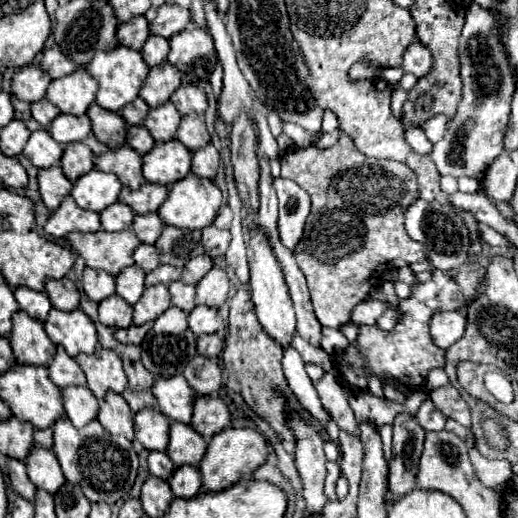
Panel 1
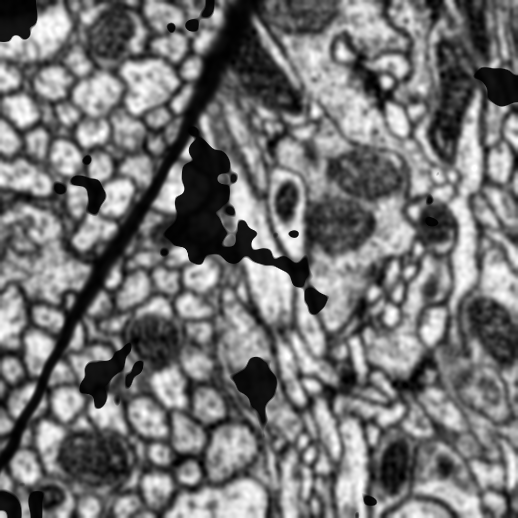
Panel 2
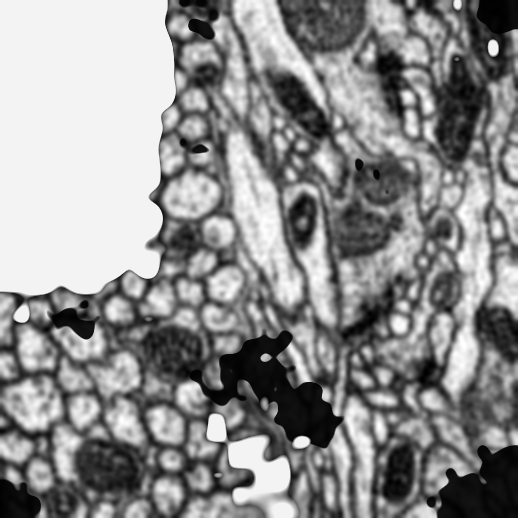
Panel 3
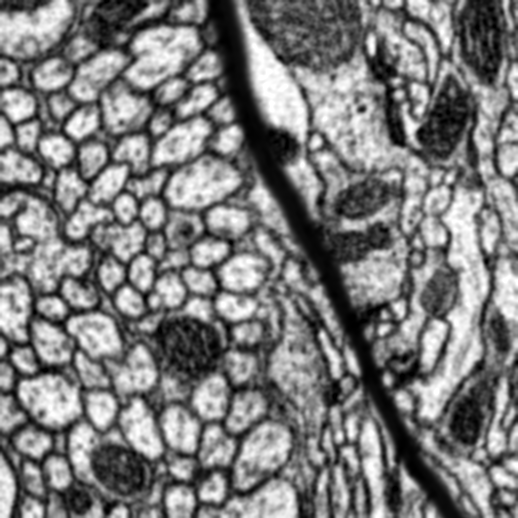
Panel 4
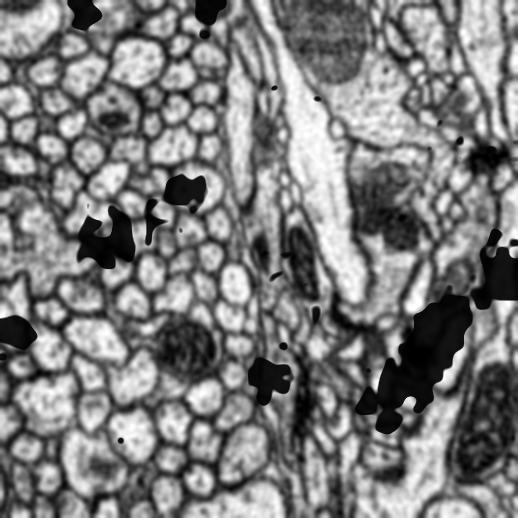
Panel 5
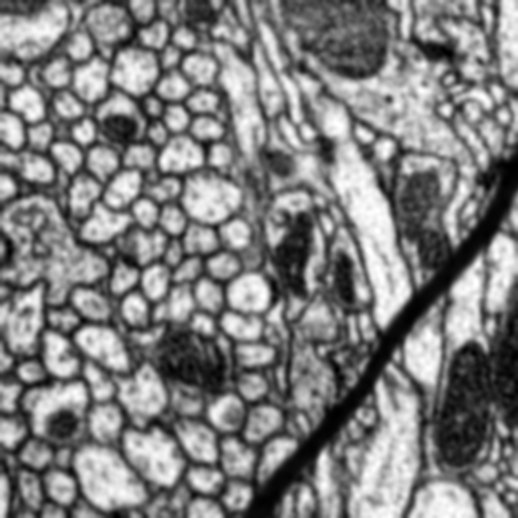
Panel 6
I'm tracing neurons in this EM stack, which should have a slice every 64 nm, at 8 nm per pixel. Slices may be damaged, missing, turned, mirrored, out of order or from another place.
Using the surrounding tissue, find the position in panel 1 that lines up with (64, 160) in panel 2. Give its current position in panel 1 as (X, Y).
(39, 152)

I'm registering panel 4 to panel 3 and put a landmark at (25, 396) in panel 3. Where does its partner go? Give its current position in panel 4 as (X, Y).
(39, 389)

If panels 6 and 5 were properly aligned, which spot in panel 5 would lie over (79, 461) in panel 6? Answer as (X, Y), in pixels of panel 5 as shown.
(70, 452)

